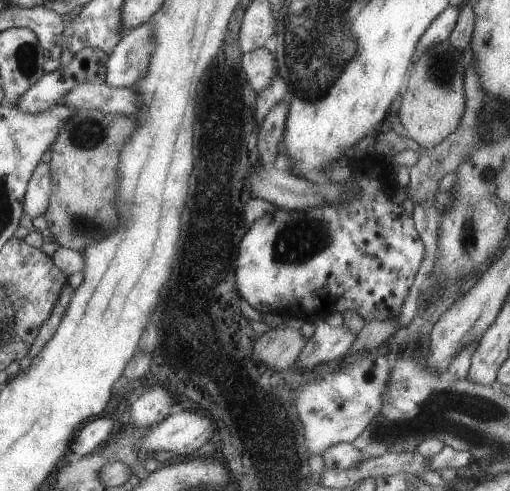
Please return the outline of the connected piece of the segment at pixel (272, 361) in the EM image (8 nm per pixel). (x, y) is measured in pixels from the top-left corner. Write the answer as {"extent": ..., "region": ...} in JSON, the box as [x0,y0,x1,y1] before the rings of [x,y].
{"extent":[252,328,304,372],"region":[[[269,328],[252,343],[252,356],[256,362],[267,364],[274,372],[289,369],[304,344],[299,330]]]}

